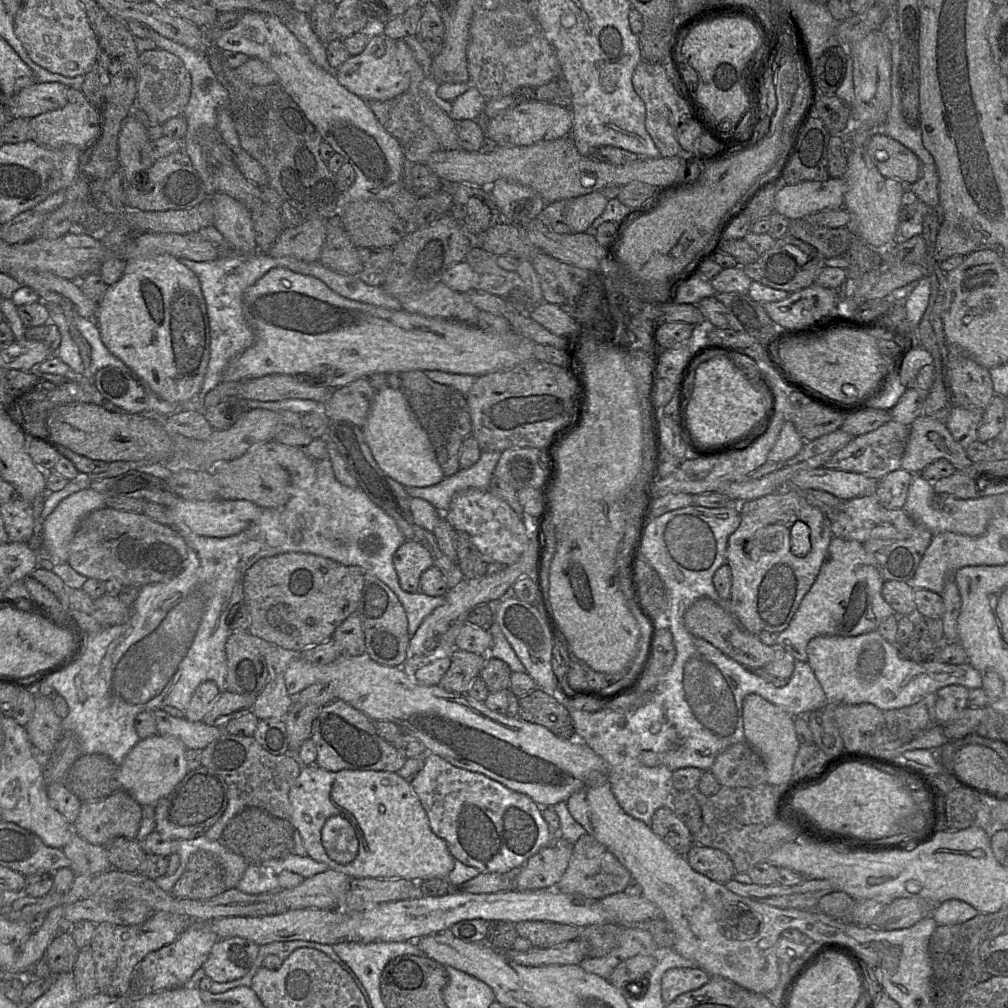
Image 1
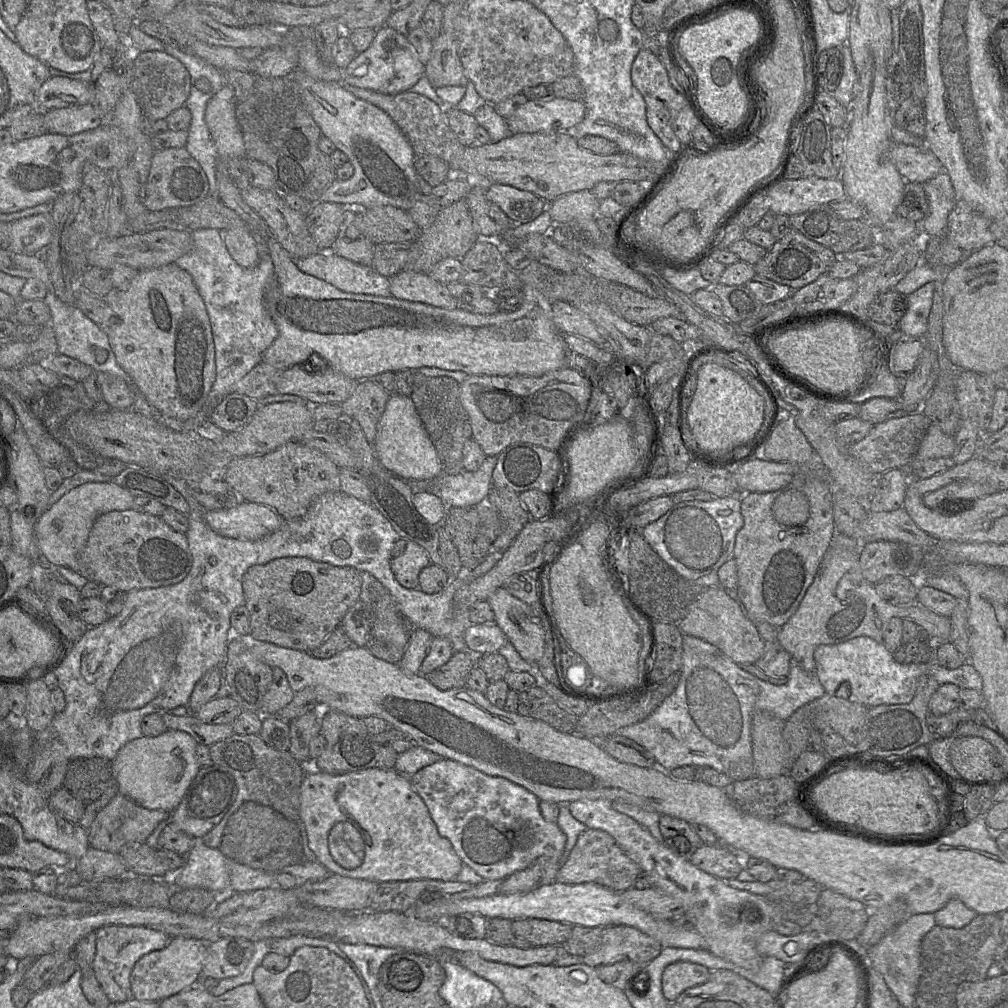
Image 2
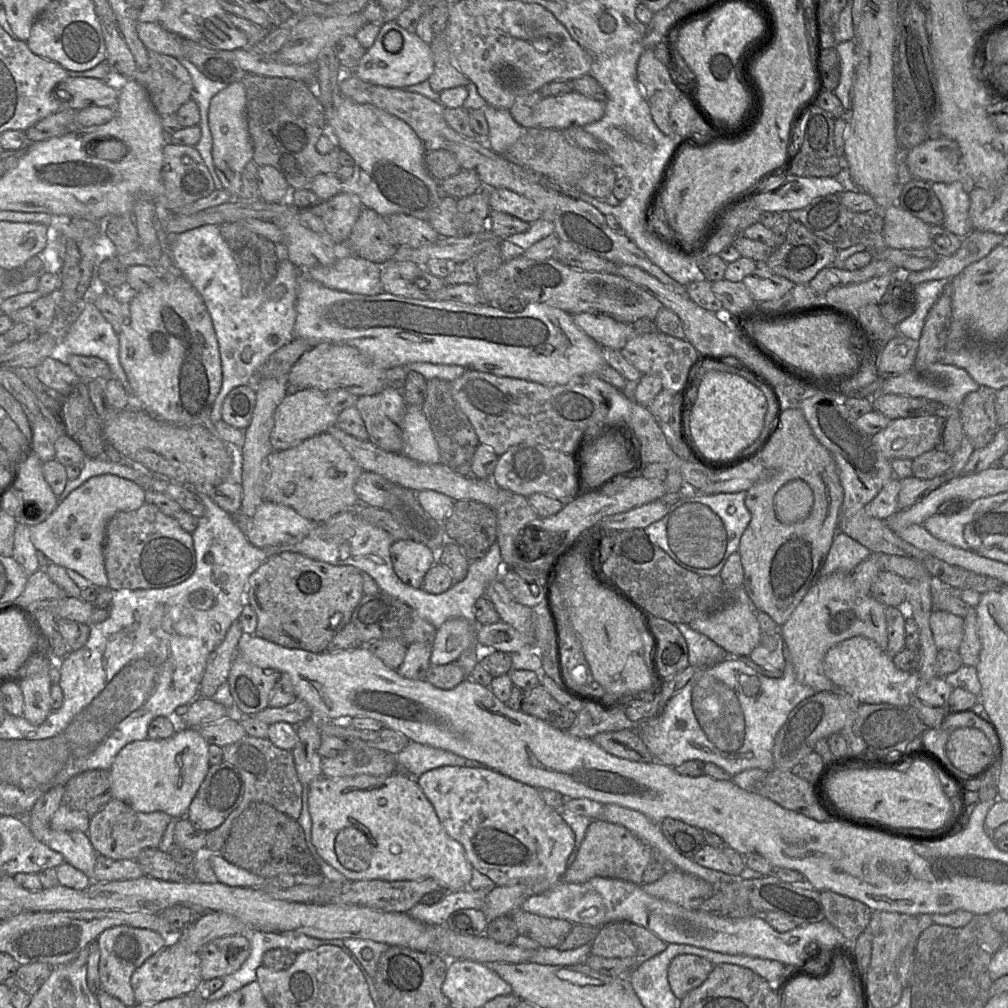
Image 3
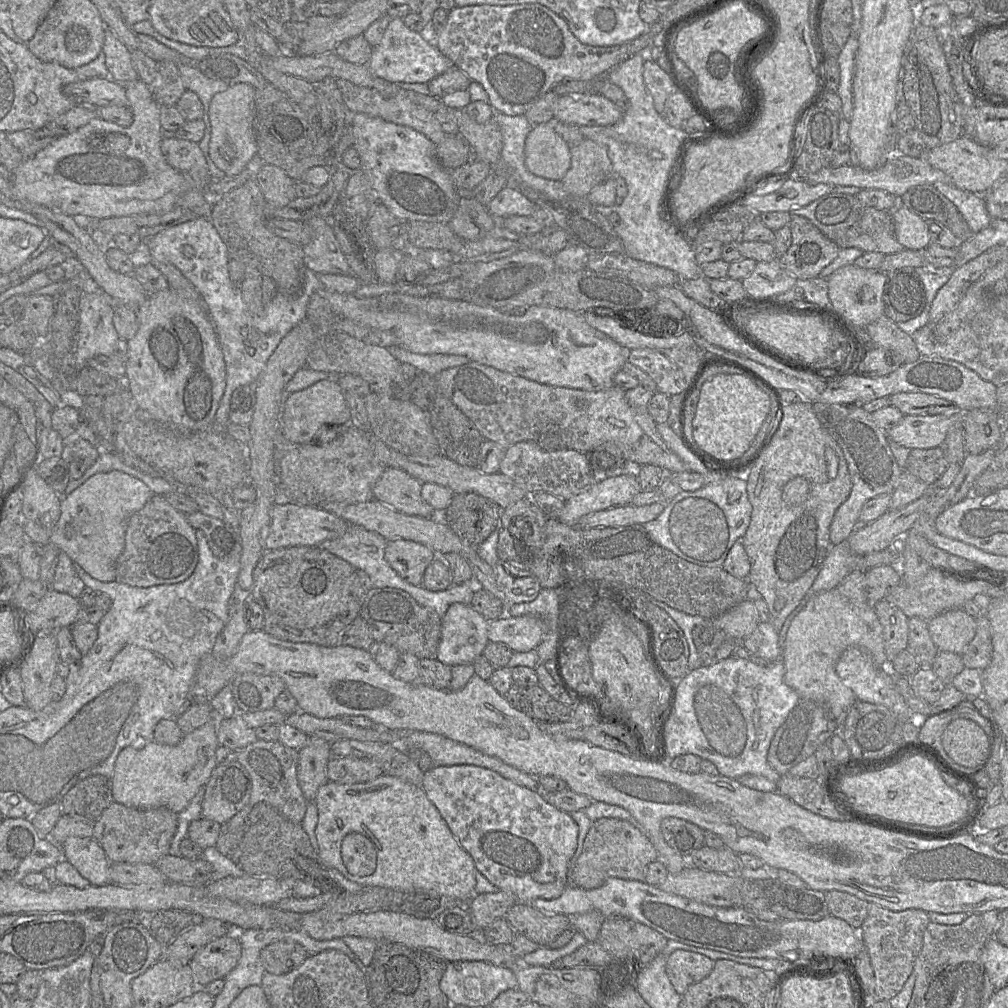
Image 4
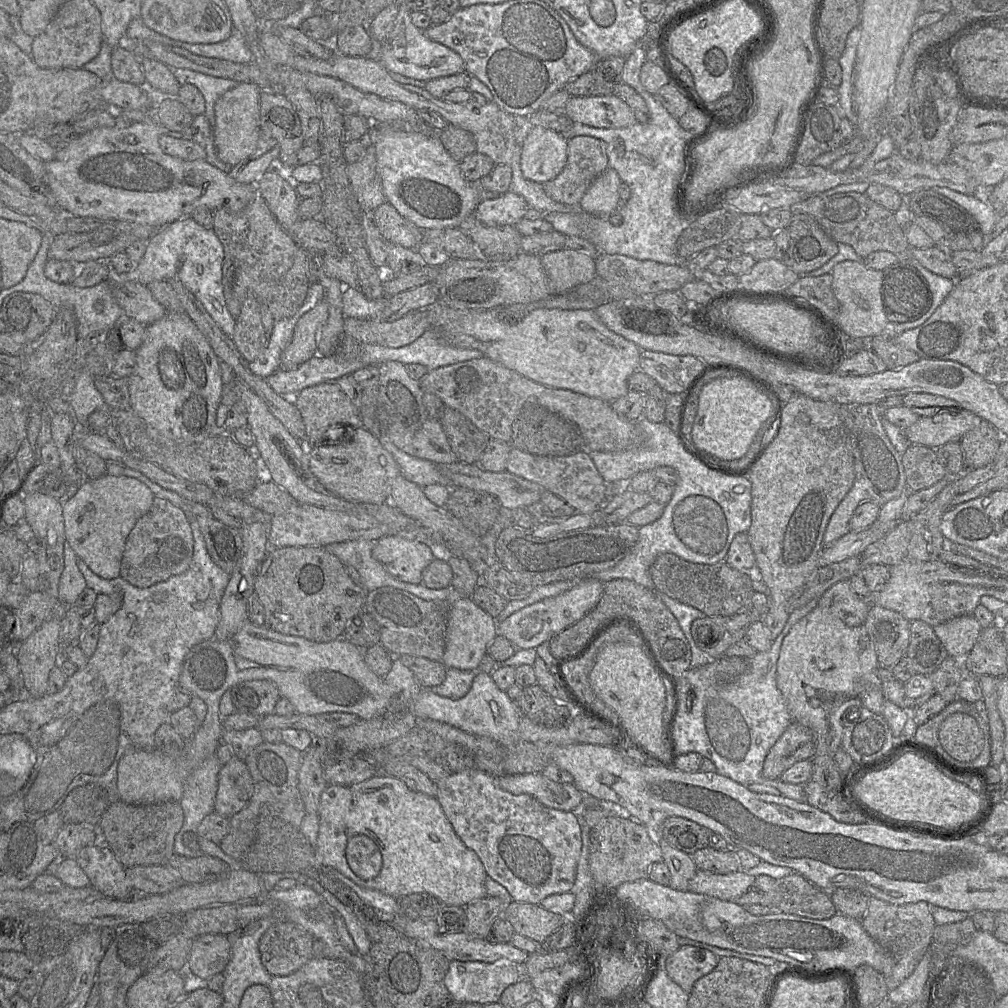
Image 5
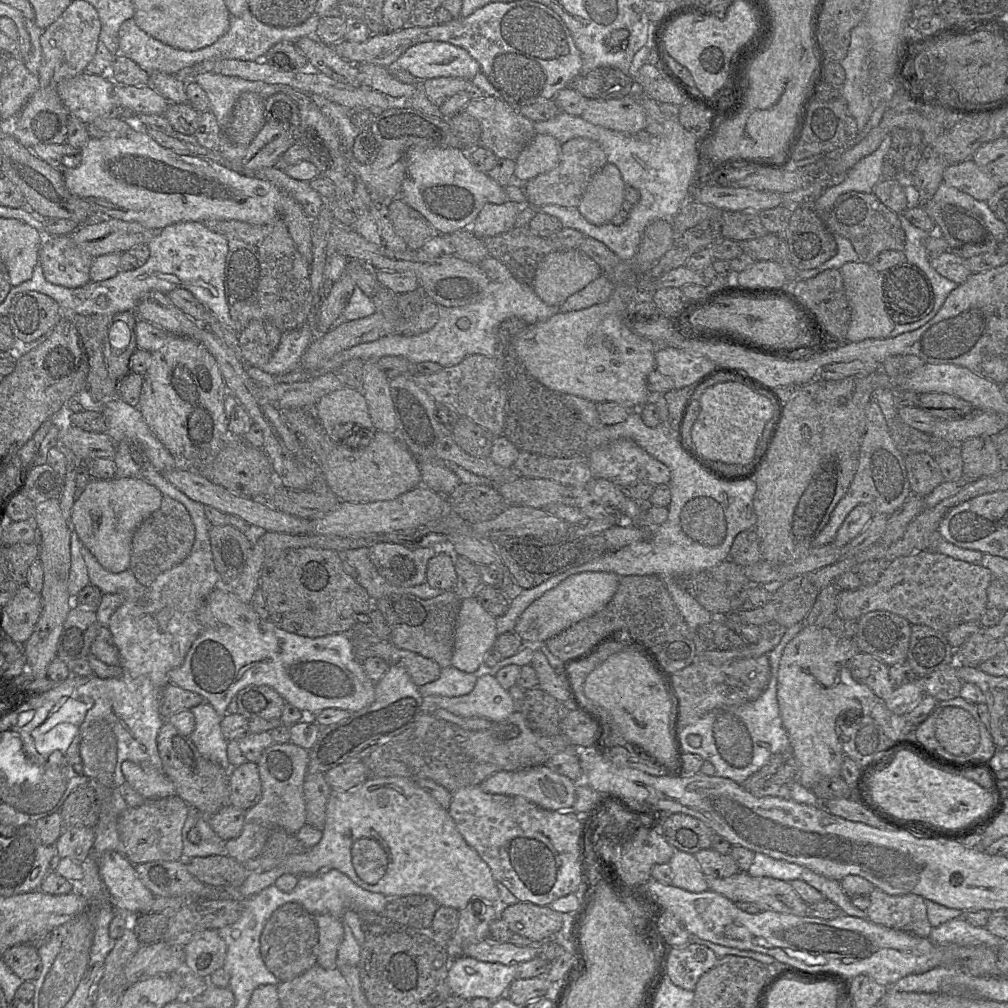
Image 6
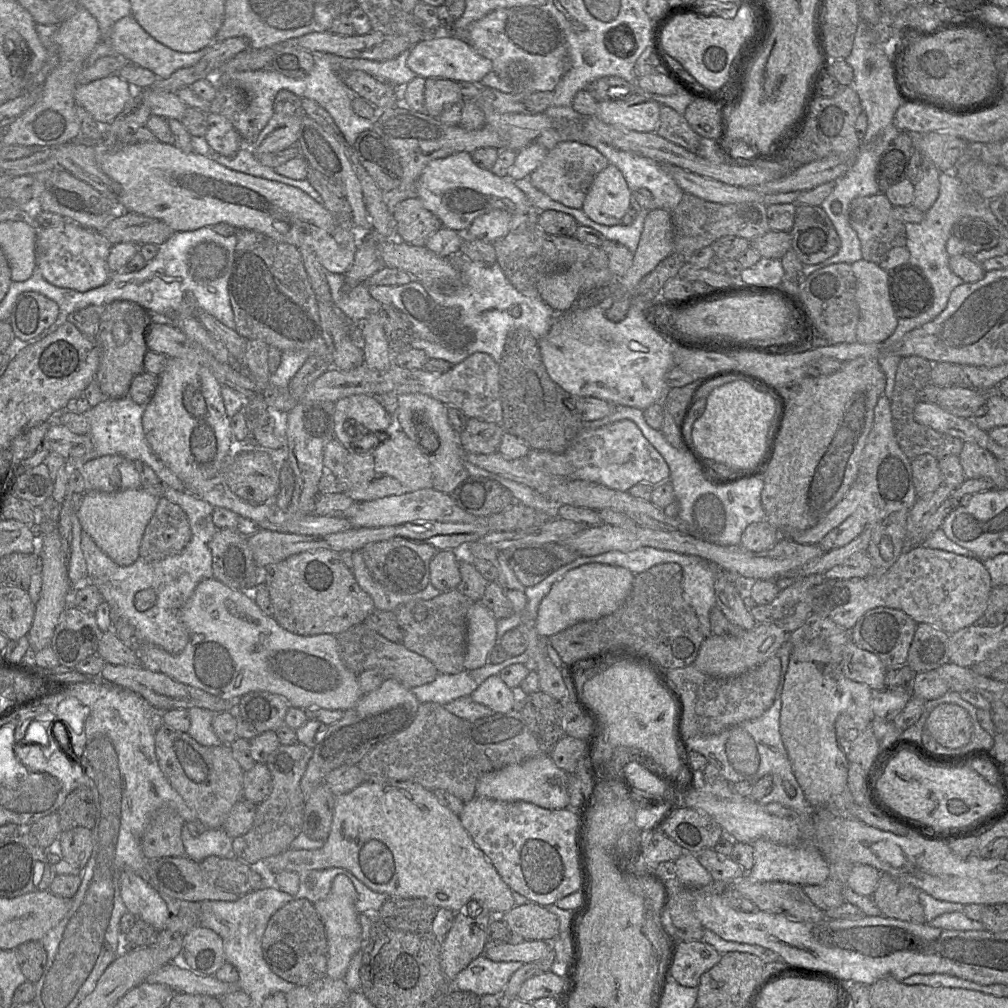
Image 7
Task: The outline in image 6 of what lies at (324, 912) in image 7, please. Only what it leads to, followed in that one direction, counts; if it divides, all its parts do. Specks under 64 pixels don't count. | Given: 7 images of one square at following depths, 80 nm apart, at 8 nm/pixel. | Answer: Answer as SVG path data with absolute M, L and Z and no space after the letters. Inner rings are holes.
M330 914L313 916L317 925L318 942L314 953L317 964L324 969L337 967L338 949L343 939L343 923Z

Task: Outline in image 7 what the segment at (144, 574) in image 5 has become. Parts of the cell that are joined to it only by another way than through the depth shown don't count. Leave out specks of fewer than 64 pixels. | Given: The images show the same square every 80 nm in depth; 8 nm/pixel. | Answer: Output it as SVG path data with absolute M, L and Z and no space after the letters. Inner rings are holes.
M161 497L155 513L145 528L139 556L147 562L179 554L192 537L188 517L183 509Z

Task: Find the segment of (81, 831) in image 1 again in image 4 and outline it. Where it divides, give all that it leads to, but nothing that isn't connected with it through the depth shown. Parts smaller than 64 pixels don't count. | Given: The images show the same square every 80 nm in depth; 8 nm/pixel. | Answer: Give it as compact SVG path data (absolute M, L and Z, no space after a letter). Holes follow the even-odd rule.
M113 801L93 823L92 838L103 848L110 862L155 864L169 853L177 825L178 813L168 808L136 809Z

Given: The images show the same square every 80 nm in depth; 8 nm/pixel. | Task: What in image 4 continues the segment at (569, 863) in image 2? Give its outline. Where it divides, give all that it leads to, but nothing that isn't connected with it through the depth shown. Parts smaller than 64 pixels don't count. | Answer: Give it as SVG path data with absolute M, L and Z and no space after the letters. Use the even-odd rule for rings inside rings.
M600 818L592 822L577 859L572 883L580 888L594 889L609 878L644 881L647 866L658 859L658 853L648 837L630 822L616 818Z

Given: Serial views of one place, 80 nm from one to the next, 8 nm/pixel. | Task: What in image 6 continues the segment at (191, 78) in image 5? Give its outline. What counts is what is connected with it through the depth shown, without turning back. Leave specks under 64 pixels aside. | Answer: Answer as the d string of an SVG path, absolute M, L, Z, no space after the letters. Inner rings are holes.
M207 72L194 76L191 81L198 83L209 98L209 110L215 115L224 131L238 97L244 92L254 92L263 99L281 92L284 84L268 84L262 81L249 81L237 76L227 76Z

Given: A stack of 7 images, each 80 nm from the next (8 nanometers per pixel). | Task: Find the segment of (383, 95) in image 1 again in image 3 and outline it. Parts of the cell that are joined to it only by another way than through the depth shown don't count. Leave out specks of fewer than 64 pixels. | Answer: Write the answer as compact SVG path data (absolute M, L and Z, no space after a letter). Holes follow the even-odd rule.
M395 20L382 24L374 44L352 71L360 80L376 85L405 89L428 80L434 70L431 44L409 32Z

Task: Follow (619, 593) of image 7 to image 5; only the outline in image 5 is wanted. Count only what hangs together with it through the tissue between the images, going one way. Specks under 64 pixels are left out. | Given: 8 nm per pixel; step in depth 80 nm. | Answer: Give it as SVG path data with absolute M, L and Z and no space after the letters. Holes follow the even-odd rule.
M585 578L570 590L526 606L499 624L496 623L496 635L507 638L516 649L536 648L589 613L599 602L603 590L603 582L594 578Z

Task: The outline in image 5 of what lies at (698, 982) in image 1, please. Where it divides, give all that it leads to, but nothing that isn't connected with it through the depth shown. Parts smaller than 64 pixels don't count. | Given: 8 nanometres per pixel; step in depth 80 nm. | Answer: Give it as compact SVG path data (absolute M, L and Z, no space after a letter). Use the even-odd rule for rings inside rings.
M680 946L665 959L665 969L672 981L690 993L695 982L717 966L719 958L707 949Z

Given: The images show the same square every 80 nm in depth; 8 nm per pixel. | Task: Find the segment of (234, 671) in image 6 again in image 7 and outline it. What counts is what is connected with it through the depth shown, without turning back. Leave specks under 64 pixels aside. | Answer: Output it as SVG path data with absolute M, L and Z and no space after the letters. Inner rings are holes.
M214 577L204 579L197 585L192 596L189 598L189 600L186 602L181 610L181 620L189 632L189 641L183 651L178 655L172 655L156 645L146 642L140 642L137 639L137 633L134 627L125 618L116 618L113 630L114 633L127 646L136 649L141 661L141 665L153 668L154 670L161 672L178 682L195 688L199 688L201 690L204 690L205 692L208 692L209 694L223 699L240 698L242 695L251 691L267 691L282 696L284 699L286 699L290 706L295 708L300 708L303 710L329 709L346 711L353 708L357 704L359 699L364 695L359 686L358 675L347 669L340 658L336 635L320 634L313 636L301 636L293 634L279 626L278 623L273 619L273 617L266 616L255 603L252 595L249 592L233 590L215 579Z

